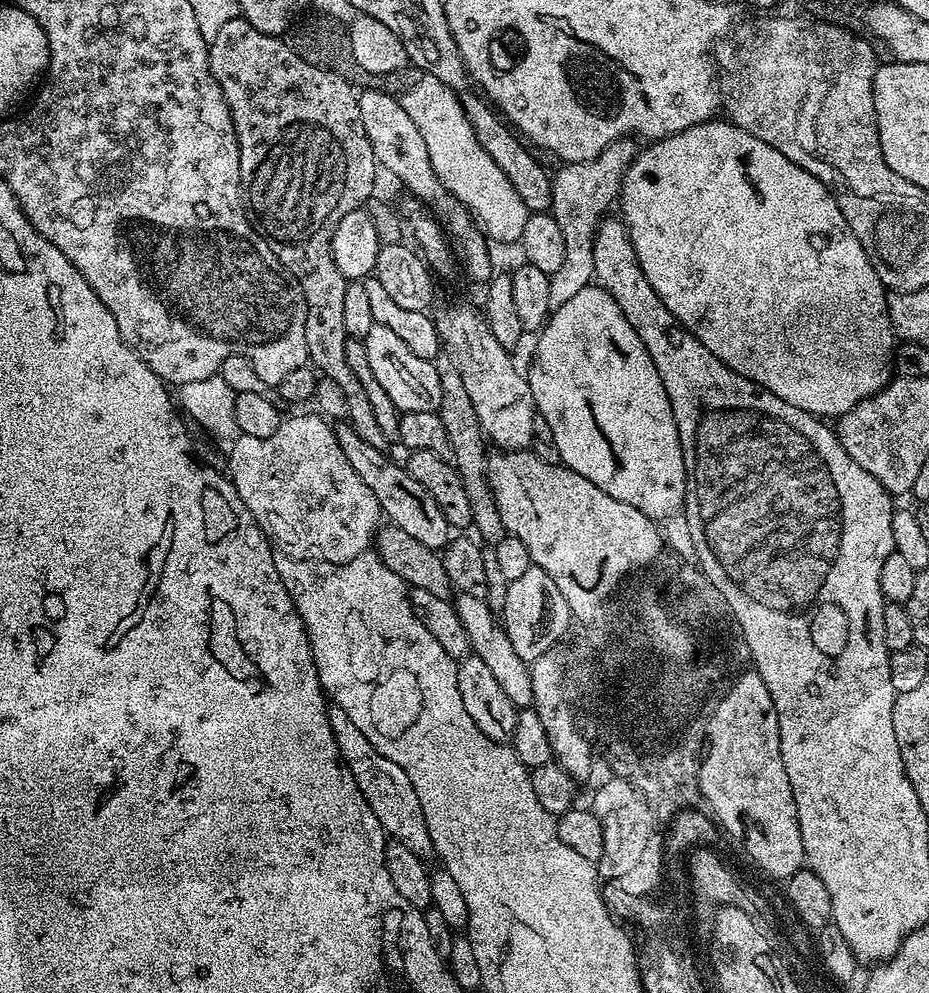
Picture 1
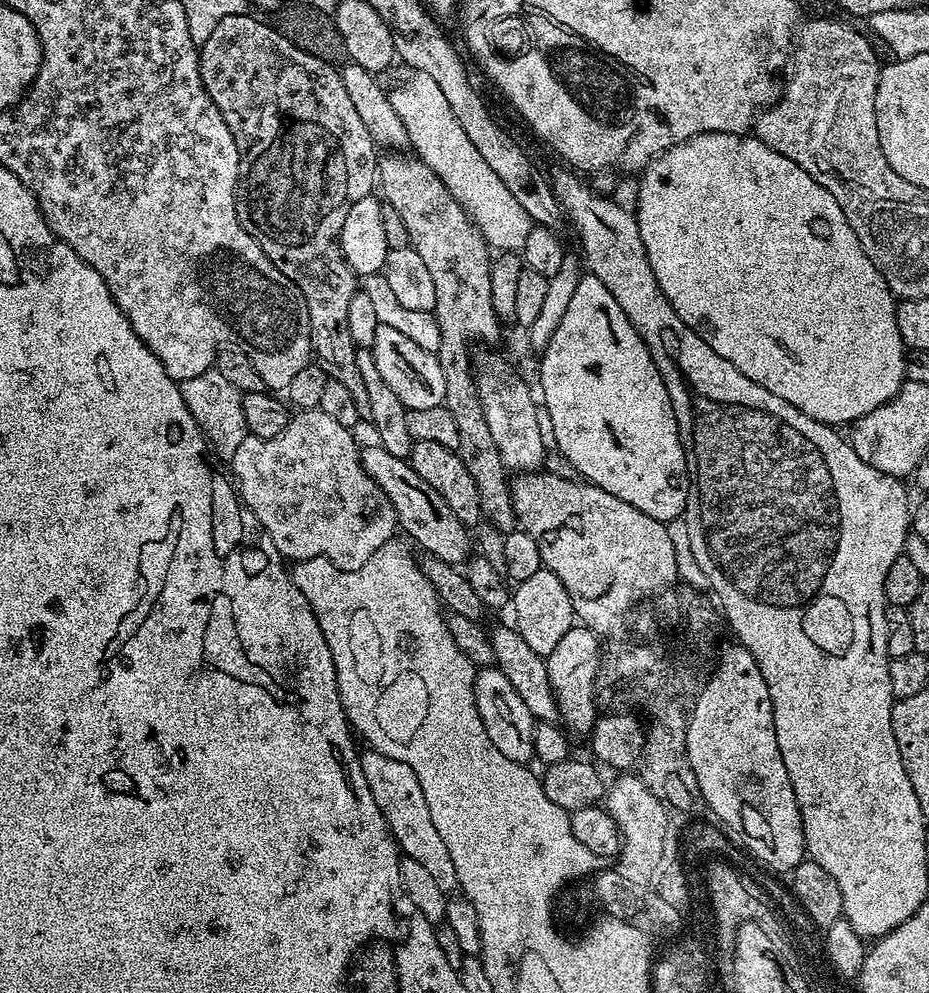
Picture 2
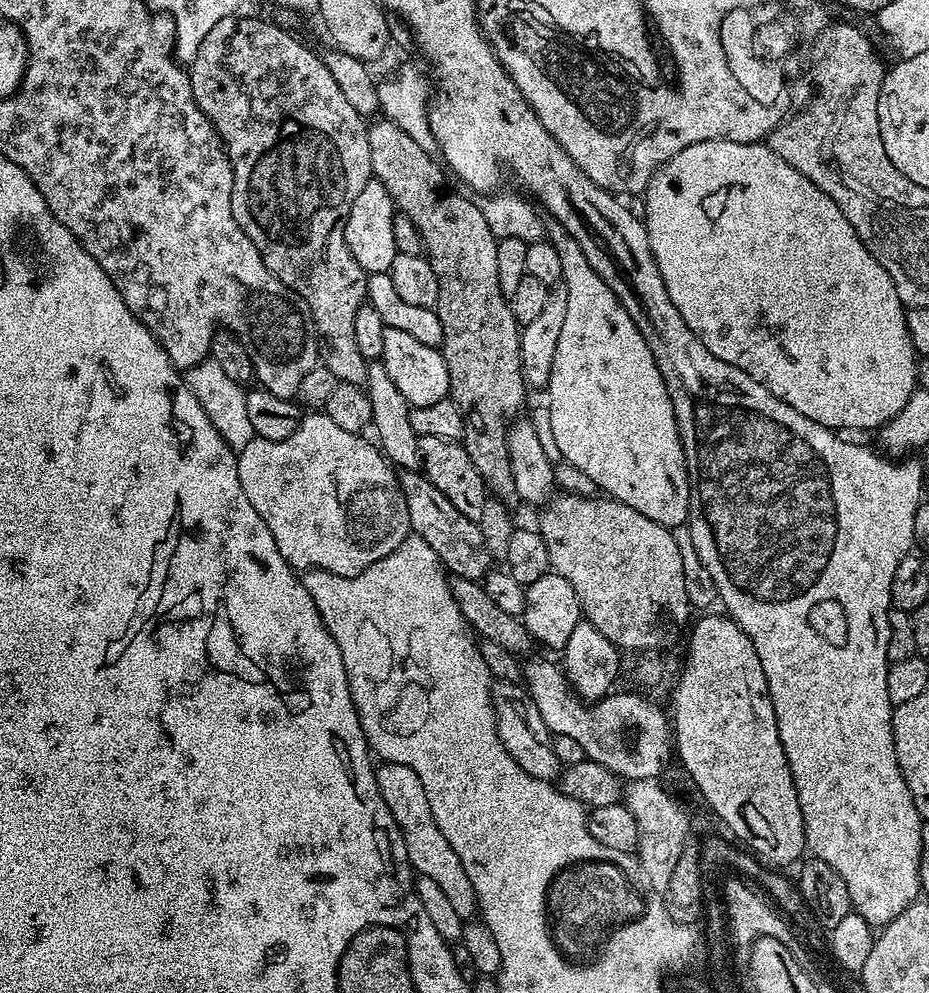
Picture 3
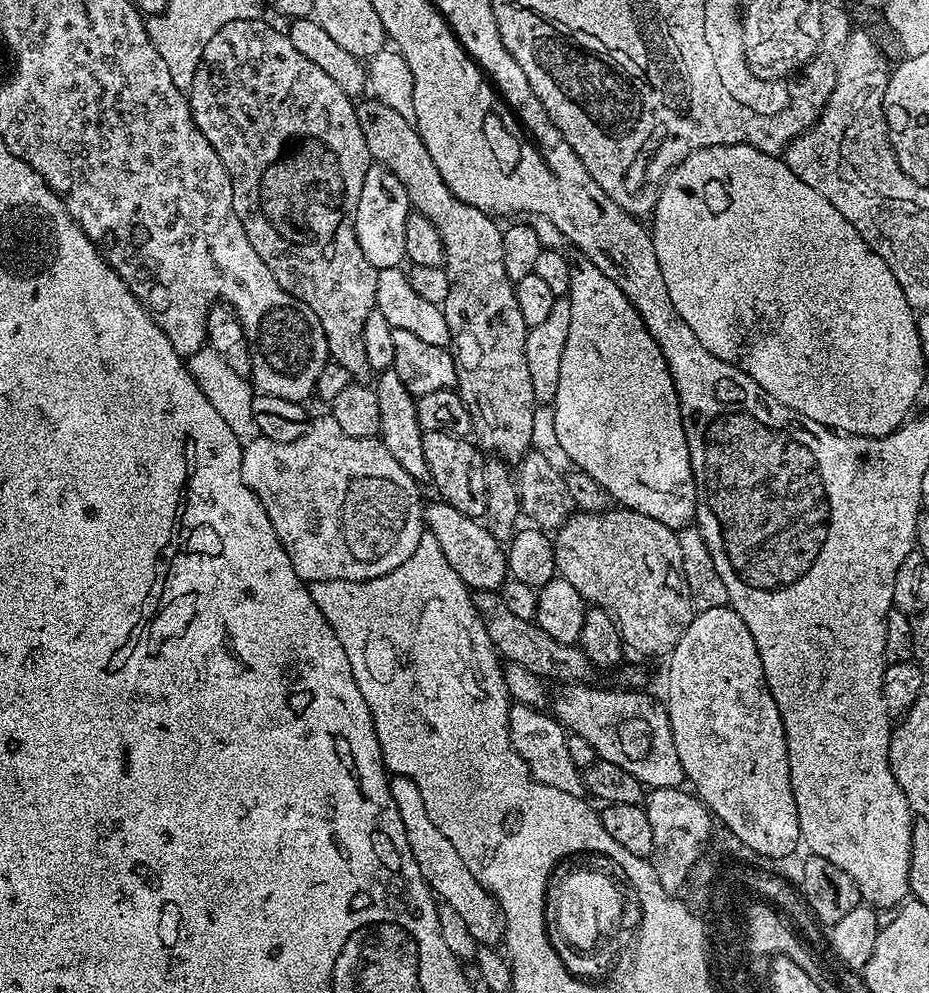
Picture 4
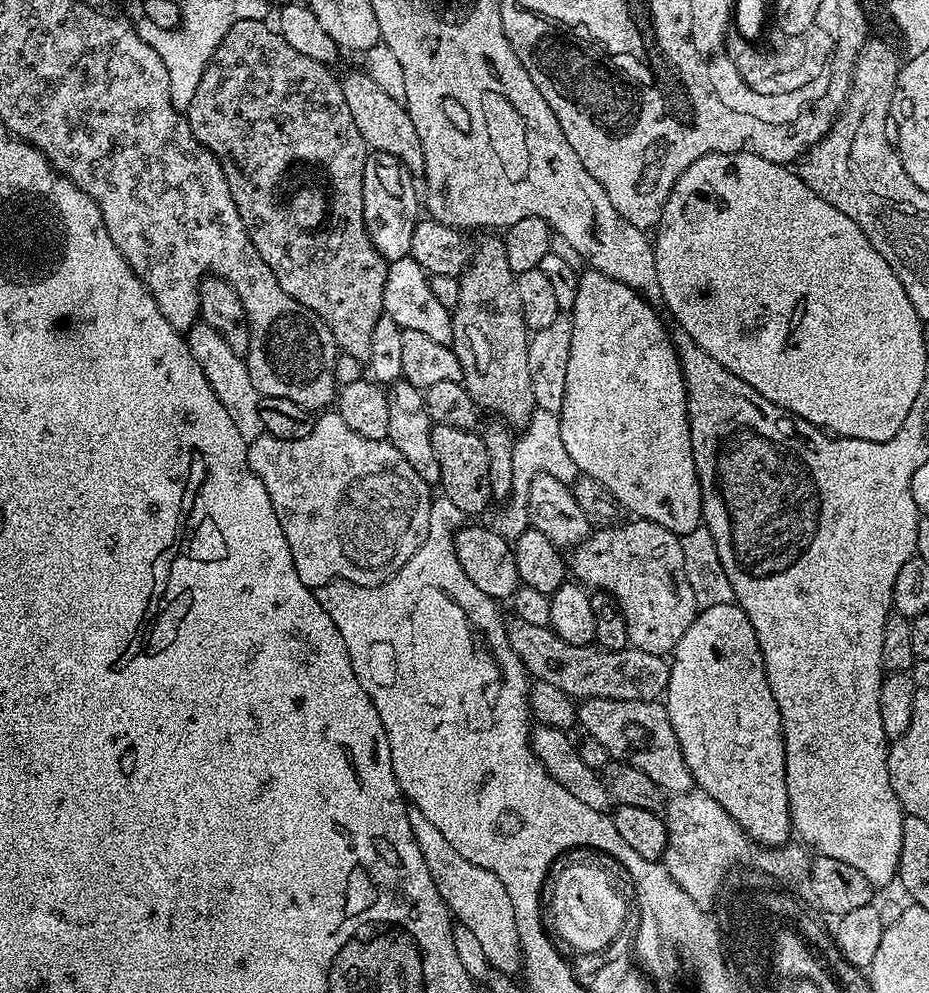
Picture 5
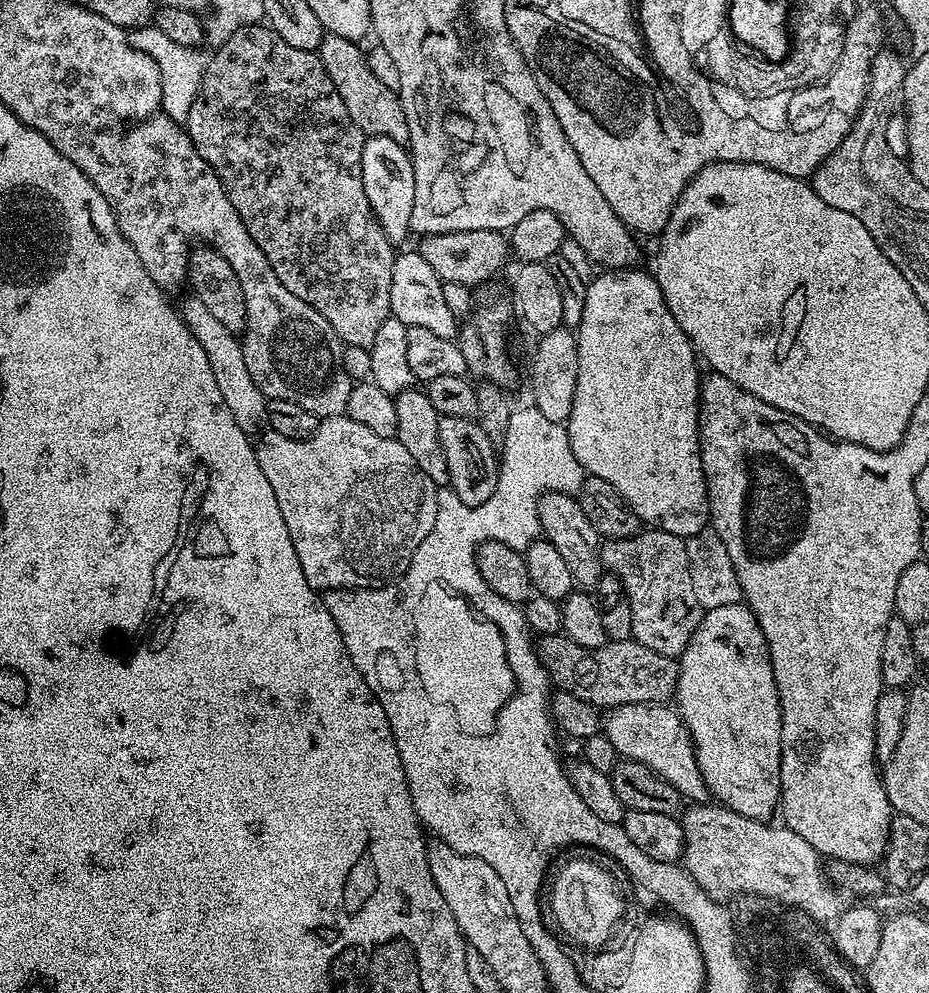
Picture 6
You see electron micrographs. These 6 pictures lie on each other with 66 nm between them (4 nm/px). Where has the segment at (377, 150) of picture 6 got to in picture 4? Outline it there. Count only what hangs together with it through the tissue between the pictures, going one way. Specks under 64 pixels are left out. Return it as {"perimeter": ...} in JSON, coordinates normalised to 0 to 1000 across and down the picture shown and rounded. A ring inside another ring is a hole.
{"perimeter":[[[402,164],[394,171],[394,179],[390,183],[390,195],[385,195],[385,207],[383,208],[383,243],[390,250],[390,256],[394,258],[394,264],[398,264],[406,270],[428,270],[436,265],[435,252],[438,246],[438,220],[441,215],[441,204],[438,194],[432,183],[423,177],[420,170],[416,170],[409,164]]]}

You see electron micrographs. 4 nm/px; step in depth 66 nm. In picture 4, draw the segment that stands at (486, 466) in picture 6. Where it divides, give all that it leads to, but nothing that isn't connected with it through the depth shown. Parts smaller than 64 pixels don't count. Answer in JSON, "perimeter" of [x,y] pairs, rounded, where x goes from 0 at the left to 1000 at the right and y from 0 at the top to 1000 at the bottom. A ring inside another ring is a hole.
{"perimeter":[[[459,435],[454,441],[454,457],[459,457],[459,469],[463,469],[463,487],[464,490],[469,490],[469,495],[474,498],[470,501],[477,507],[489,510],[489,514],[497,514],[497,518],[520,521],[523,514],[523,484],[519,481],[522,456],[507,442],[475,435]]]}

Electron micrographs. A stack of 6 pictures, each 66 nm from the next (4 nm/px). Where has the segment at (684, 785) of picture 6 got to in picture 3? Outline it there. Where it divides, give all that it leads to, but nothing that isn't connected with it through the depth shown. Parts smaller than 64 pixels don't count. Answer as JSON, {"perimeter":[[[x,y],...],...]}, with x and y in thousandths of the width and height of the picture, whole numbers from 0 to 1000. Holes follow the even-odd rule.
{"perimeter":[[[573,665],[562,673],[562,685],[573,706],[583,719],[583,726],[594,741],[610,739],[626,751],[630,762],[644,771],[652,771],[673,787],[705,785],[719,769],[721,757],[721,725],[696,700],[685,697],[660,696],[647,705],[630,707],[621,701],[602,668]]]}

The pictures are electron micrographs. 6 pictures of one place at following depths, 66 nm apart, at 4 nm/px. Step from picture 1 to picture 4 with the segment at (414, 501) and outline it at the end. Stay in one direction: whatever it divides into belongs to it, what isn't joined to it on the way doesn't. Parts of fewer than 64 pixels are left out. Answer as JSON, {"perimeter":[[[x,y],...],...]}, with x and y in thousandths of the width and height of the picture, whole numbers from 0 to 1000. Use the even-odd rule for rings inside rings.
{"perimeter":[[[477,506],[461,508],[456,513],[456,526],[460,535],[471,542],[471,550],[476,550],[476,558],[480,558],[480,566],[489,570],[489,578],[497,582],[505,594],[529,596],[537,593],[548,583],[547,562],[545,552],[539,545],[527,538],[525,529],[511,520],[497,518],[497,514],[489,514],[489,510]]]}

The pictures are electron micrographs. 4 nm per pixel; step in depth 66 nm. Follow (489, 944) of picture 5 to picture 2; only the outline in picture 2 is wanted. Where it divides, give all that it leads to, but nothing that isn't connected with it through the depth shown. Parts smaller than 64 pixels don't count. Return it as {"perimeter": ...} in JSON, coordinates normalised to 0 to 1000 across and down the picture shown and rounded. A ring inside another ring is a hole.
{"perimeter":[[[399,755],[388,757],[388,770],[394,792],[398,792],[398,800],[403,800],[403,808],[407,816],[411,816],[411,824],[416,824],[418,837],[425,844],[426,853],[435,862],[452,869],[465,881],[467,888],[476,892],[478,899],[490,899],[495,889],[489,876],[489,864],[484,864],[484,856],[480,856],[476,843],[467,833],[467,827],[463,824],[463,812],[459,812],[459,804],[446,775]]]}

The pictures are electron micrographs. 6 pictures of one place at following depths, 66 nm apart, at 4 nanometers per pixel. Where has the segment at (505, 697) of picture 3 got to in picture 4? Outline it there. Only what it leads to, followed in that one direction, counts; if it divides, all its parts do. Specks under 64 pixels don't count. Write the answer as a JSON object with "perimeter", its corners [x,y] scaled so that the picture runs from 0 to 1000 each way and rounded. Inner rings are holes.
{"perimeter":[[[552,708],[547,714],[547,734],[552,755],[564,764],[572,781],[580,790],[593,792],[596,796],[624,805],[632,801],[628,778],[614,763],[610,734],[596,721],[582,714]]]}

